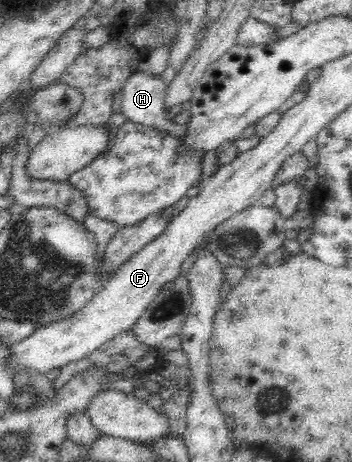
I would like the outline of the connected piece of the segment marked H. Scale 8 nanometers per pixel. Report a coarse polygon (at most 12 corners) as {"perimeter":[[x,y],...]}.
{"perimeter":[[137,69],[122,88],[127,120],[182,136],[165,112],[168,85]]}

